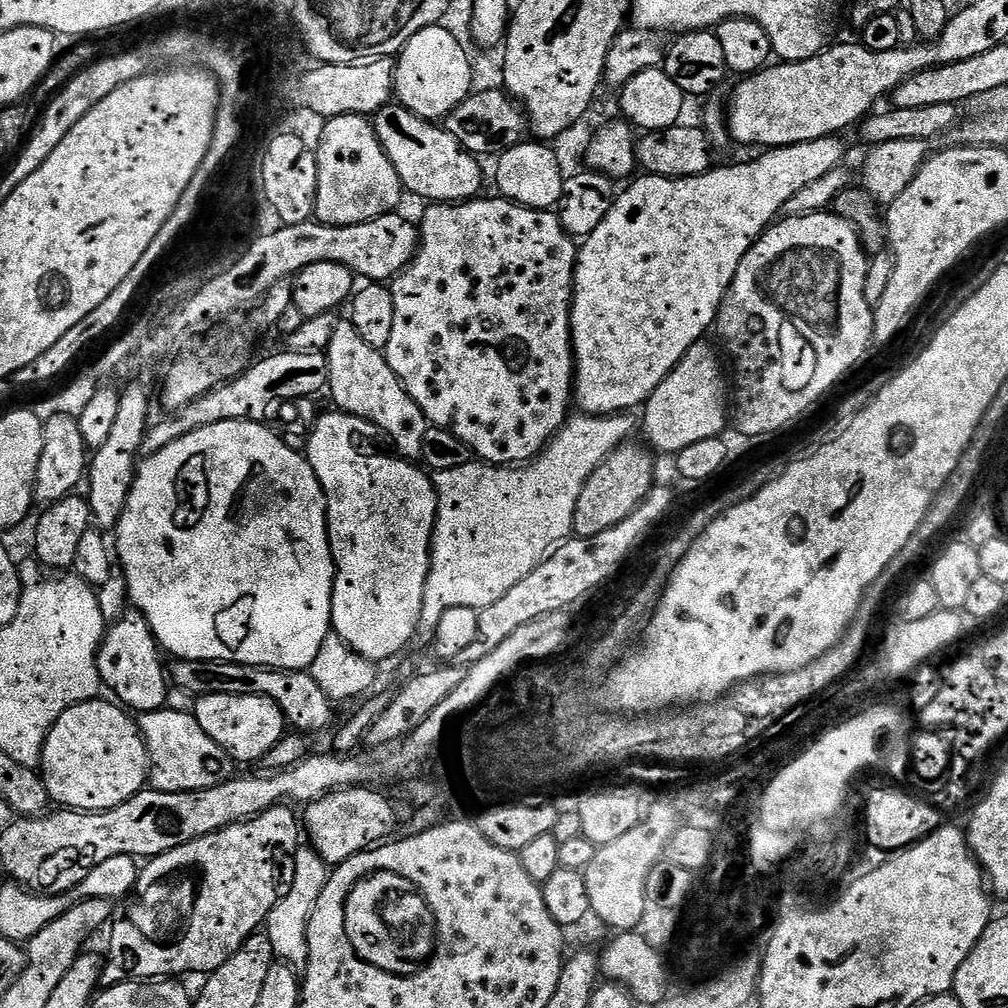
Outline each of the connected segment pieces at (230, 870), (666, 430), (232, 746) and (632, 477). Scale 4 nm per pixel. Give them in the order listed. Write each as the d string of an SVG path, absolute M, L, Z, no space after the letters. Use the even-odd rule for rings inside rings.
M286 804L270 807L253 819L231 824L147 861L147 866L139 871L133 892L117 905L113 913L108 958L105 957L100 973L101 987L112 988L129 980L148 982L176 978L178 974L192 972L211 974L224 965L243 946L246 938L265 923L276 904L280 894L276 890L274 868L276 849L295 853L302 840L297 813L295 816L291 810L294 811Z
M708 342L695 344L681 358L676 369L643 405L643 412L647 443L657 453L675 454L686 450L686 446L694 446L694 442L706 442L706 438L721 435L724 423L730 420L730 400L724 397L724 372L720 369L720 360Z
M209 692L195 701L198 726L232 755L233 761L252 764L263 761L265 754L286 735L284 711L265 696L239 696Z
M625 442L618 445L602 461L598 470L590 474L586 486L582 486L582 494L578 494L578 506L574 510L572 523L572 531L577 537L602 534L602 530L610 530L610 526L618 526L618 522L627 518L652 491L657 457L643 443L642 445L632 443Z

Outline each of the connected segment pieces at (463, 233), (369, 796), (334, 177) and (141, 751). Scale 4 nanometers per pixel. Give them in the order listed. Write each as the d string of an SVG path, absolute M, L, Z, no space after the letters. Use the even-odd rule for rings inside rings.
M473 198L463 202L436 202L424 212L424 221L419 221L420 248L416 256L399 274L391 281L392 297L394 298L394 331L390 333L390 342L382 349L385 358L388 359L390 370L398 374L402 386L414 398L414 402L424 411L424 416L429 425L446 428L453 432L462 442L468 444L472 452L485 464L498 464L501 466L519 466L528 463L529 460L536 459L544 448L551 442L556 431L564 425L564 421L570 415L570 409L574 404L574 377L576 375L576 361L572 350L572 285L576 283L576 254L578 244L571 233L563 228L559 215L555 211L542 208L527 208L521 204L515 204L513 200L495 198L496 200L484 200L485 198Z
M375 787L339 788L320 800L307 805L302 812L302 824L313 845L322 853L326 863L335 866L346 862L359 852L367 852L397 835L402 815L388 796L375 792Z
M333 116L325 124L316 148L315 219L322 224L350 226L397 211L402 185L376 137L373 121L367 116Z
M104 699L83 700L81 704L70 705L48 730L48 737L40 752L38 768L43 775L49 797L55 803L57 800L60 803L57 805L65 809L105 812L114 806L122 806L139 792L145 791L149 783L148 747L140 733L139 723L119 703Z

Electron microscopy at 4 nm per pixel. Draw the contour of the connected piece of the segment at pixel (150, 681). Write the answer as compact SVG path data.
M130 610L113 628L111 625L107 629L105 638L100 644L100 653L96 655L96 665L100 671L103 687L107 691L109 688L113 692L111 695L125 709L133 713L157 712L169 703L168 688L170 689L166 664L164 668L160 656L162 657L162 649L156 643L148 619L140 612Z

